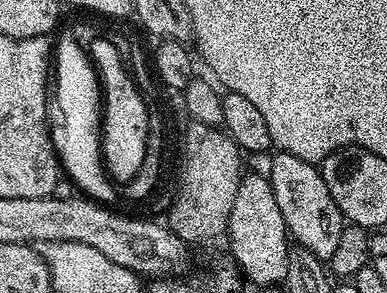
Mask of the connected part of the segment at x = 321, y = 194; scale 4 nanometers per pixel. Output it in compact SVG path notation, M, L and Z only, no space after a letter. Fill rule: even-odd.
M276 151L271 158L269 179L273 198L277 198L277 207L281 209L281 218L285 218L290 239L298 247L312 252L318 260L330 261L333 250L337 250L337 242L341 242L345 221L337 202L333 202L333 194L329 194L329 186L325 186L322 171L305 162L305 158L297 158L297 154Z

